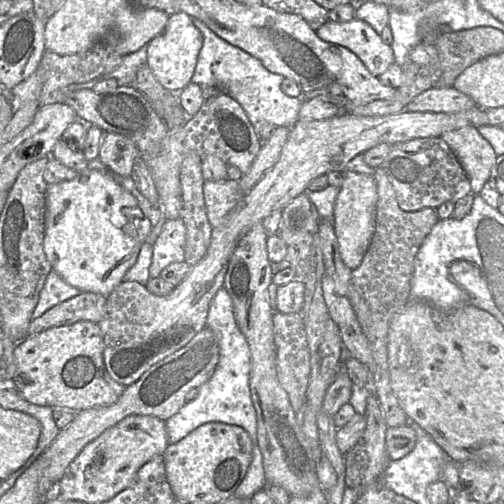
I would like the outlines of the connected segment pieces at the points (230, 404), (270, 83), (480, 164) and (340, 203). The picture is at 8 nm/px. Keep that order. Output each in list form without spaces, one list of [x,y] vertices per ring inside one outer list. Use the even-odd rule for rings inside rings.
[[[224,287],[220,288],[213,297],[208,309],[206,327],[216,335],[219,343],[219,361],[210,379],[198,388],[197,397],[186,404],[166,423],[169,444],[176,443],[190,432],[208,422],[222,422],[237,425],[247,431],[252,444],[252,460],[247,473],[235,490],[233,496],[250,499],[257,491],[264,489],[266,478],[263,457],[257,439],[257,414],[250,392],[250,350],[248,342],[237,326],[233,302]]]
[[[192,17],[192,21],[203,36],[203,45],[191,82],[199,84],[202,88],[219,87],[230,95],[244,109],[258,137],[260,137],[261,130],[265,124],[271,124],[275,127],[283,126],[293,128],[299,121],[299,111],[303,101],[301,98],[290,97],[283,93],[281,84],[285,77],[270,72],[259,59],[220,38],[201,20]]]
[[[473,125],[445,132],[440,137],[456,155],[466,172],[472,192],[479,194],[489,180],[497,158],[492,145]]]
[[[350,171],[341,173],[344,180],[334,205],[333,227],[343,262],[351,270],[356,270],[375,232],[378,192],[374,176]]]

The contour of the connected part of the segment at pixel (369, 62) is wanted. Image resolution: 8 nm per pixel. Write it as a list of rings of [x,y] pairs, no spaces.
[[[353,18],[341,23],[328,20],[318,28],[316,35],[350,50],[375,77],[394,63],[392,46],[385,44],[380,34],[363,20]]]

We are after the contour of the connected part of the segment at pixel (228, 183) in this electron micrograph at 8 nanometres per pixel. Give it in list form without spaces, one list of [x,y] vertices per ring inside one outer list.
[[[229,178],[221,181],[204,181],[203,194],[207,218],[212,227],[219,225],[245,196],[239,181]]]

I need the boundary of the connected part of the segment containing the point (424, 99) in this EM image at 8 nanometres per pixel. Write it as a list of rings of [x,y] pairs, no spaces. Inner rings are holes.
[[[451,86],[431,88],[422,92],[406,105],[405,111],[454,113],[476,105],[473,99]]]

